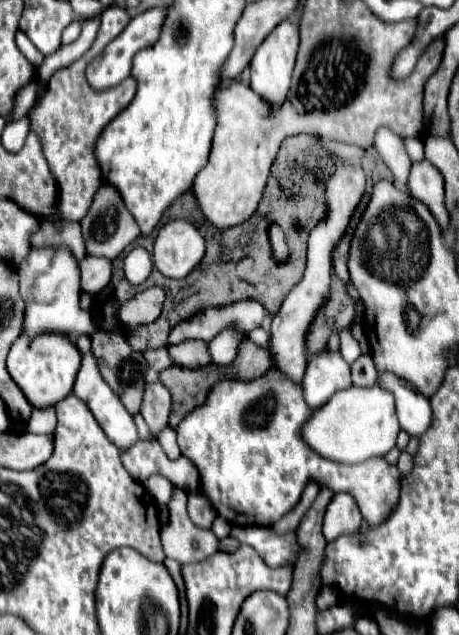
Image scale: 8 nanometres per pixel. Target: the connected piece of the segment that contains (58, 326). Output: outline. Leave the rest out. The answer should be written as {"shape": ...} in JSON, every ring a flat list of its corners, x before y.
{"shape":[[30,248,18,268,20,294,26,302,24,330,30,336,44,332,72,332,72,336,92,336,98,328,90,312,80,308,80,266,68,248]]}

